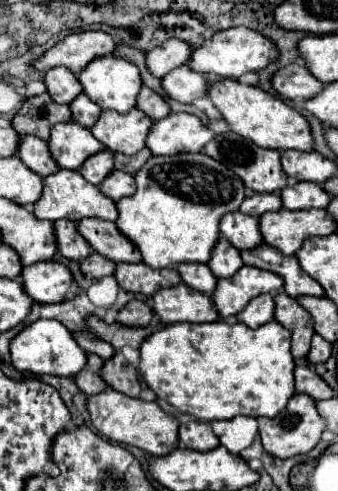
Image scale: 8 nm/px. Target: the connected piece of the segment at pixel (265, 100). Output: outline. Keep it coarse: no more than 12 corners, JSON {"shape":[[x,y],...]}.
{"shape":[[219,80],[229,130],[273,150],[311,150],[307,120],[257,86]]}

